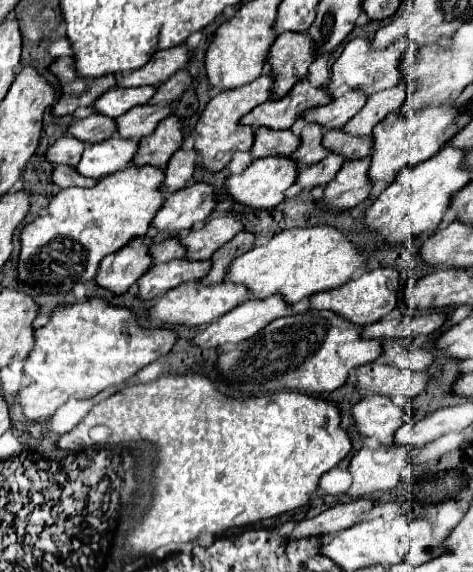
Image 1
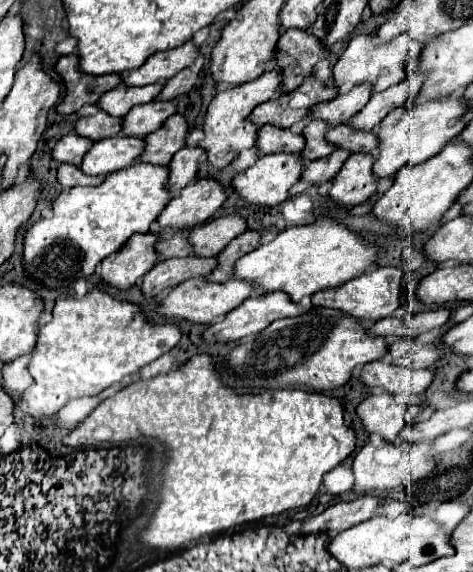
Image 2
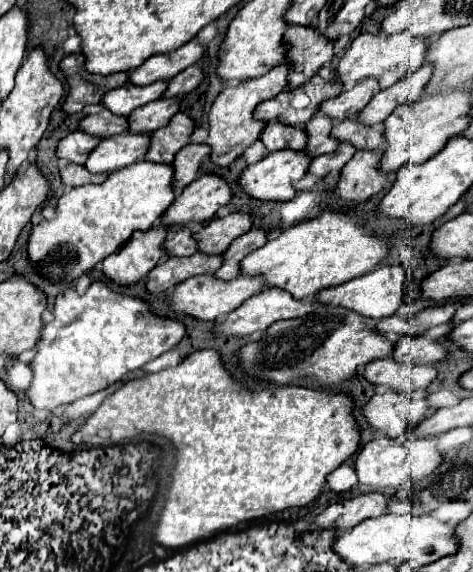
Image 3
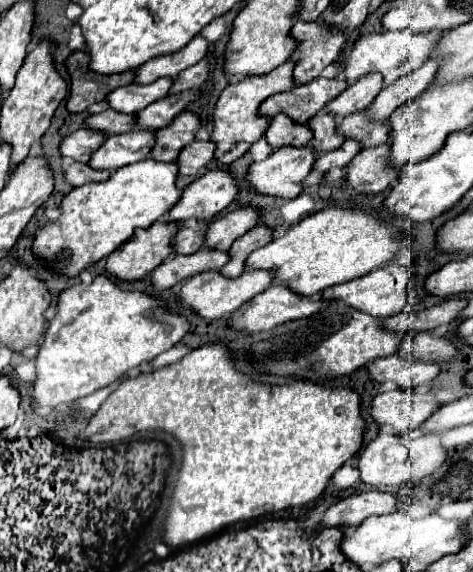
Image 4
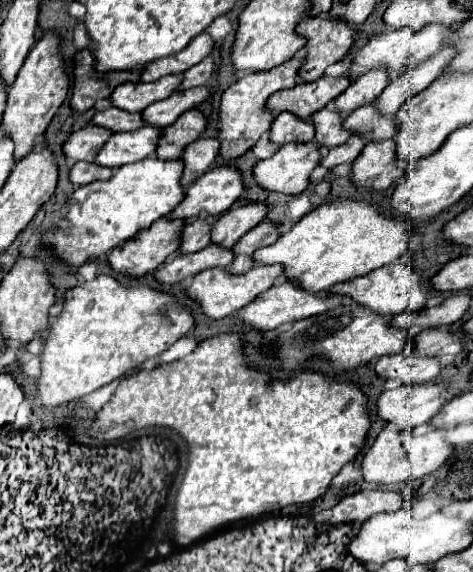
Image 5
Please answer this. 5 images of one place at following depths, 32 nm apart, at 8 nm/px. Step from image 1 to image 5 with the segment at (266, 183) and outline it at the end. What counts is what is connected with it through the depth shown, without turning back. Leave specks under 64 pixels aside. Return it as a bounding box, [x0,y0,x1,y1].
[254,142,322,196]

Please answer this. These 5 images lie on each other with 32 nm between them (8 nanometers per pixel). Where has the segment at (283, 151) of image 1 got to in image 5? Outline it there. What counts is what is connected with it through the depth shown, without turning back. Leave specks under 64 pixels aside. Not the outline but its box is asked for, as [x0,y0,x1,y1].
[270,112,314,146]

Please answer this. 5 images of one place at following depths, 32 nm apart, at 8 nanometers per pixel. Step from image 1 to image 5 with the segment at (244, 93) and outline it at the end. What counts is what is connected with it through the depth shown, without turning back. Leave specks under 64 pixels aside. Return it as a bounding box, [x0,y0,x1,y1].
[214,58,300,160]

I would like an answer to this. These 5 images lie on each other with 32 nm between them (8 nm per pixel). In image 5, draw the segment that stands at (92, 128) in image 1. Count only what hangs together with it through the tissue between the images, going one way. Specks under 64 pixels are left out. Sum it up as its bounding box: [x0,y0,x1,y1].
[90,108,144,132]

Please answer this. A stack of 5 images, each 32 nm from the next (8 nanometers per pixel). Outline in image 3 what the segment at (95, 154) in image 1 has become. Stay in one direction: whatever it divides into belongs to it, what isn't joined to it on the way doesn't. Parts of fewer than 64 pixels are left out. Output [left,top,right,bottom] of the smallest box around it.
[84,134,150,172]

